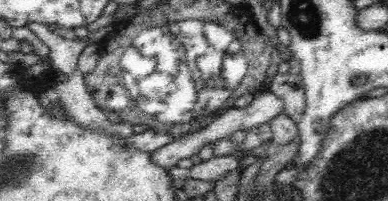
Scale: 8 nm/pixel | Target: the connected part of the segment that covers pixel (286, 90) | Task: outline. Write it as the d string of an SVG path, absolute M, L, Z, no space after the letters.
M288 72L276 74L265 90L271 91L283 100L284 114L291 117L296 123L299 122L305 108L302 79Z

